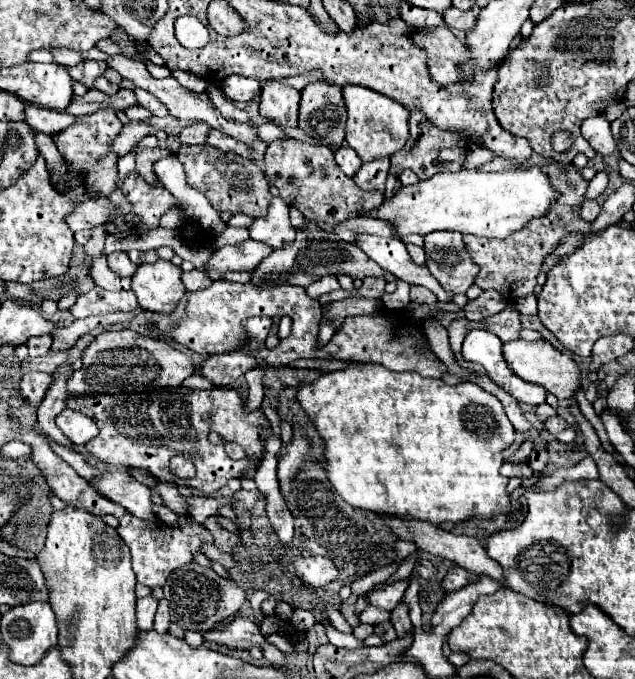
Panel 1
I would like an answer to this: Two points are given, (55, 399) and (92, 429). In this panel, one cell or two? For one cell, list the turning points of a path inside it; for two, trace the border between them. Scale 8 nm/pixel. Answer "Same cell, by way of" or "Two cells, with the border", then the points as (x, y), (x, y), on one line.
Two cells, with the border (66, 408), (56, 416), (55, 421), (58, 428), (64, 433), (64, 436), (69, 438), (72, 444), (77, 445)

